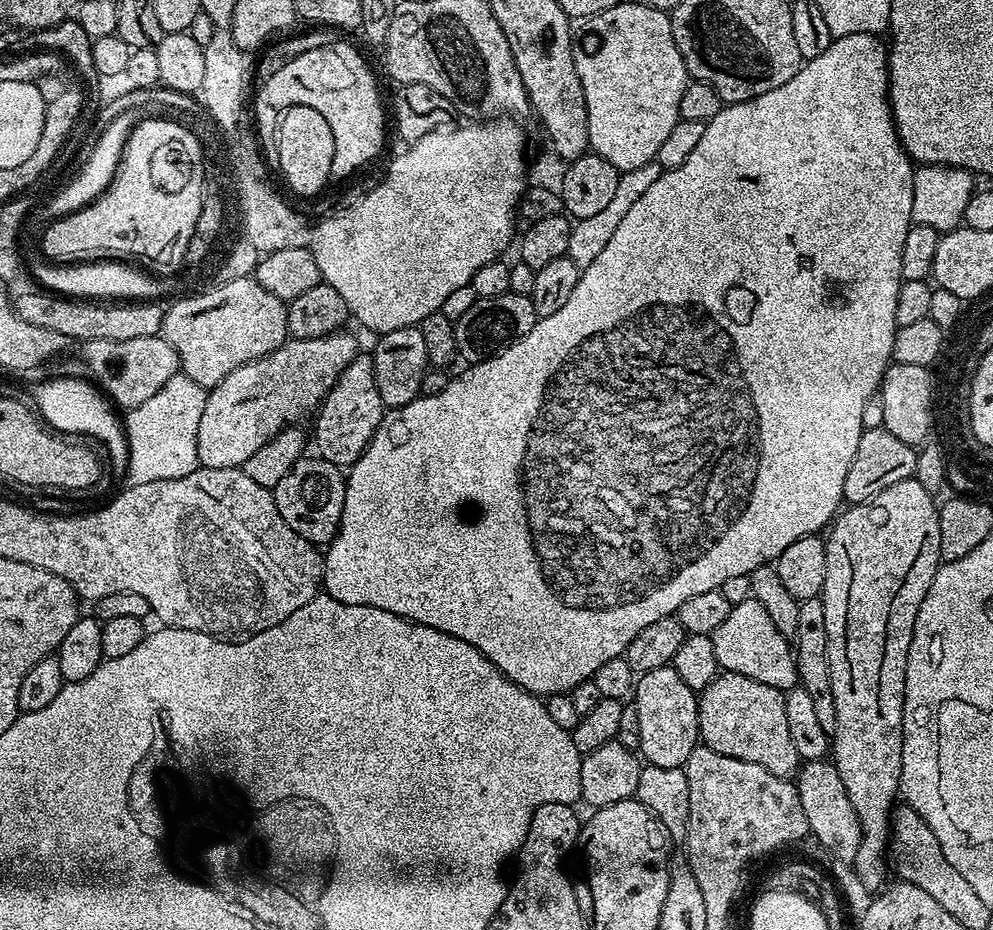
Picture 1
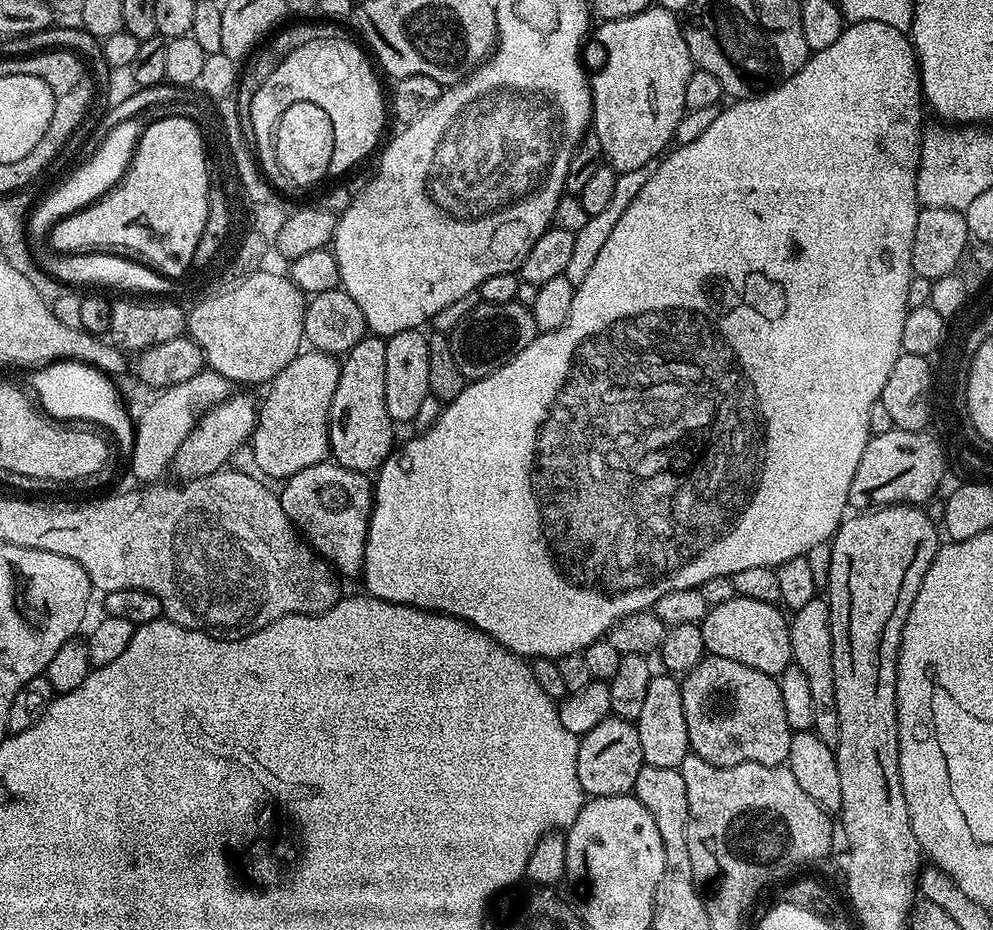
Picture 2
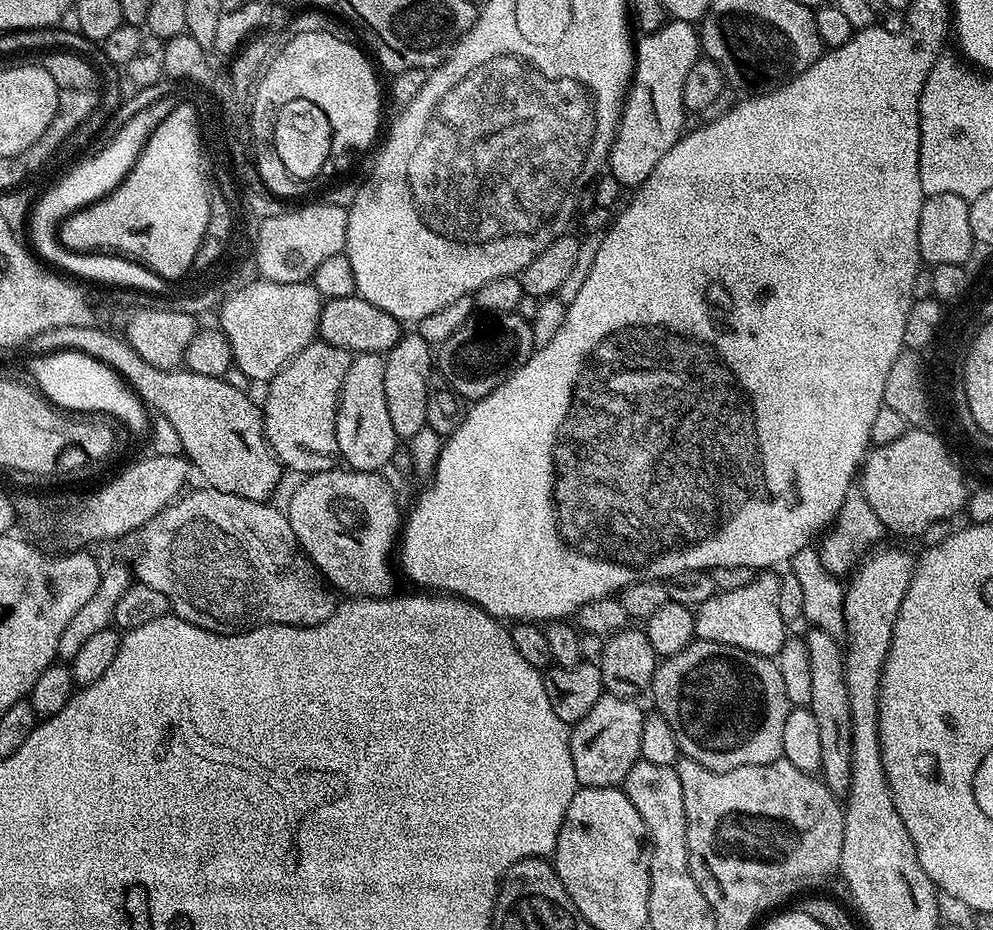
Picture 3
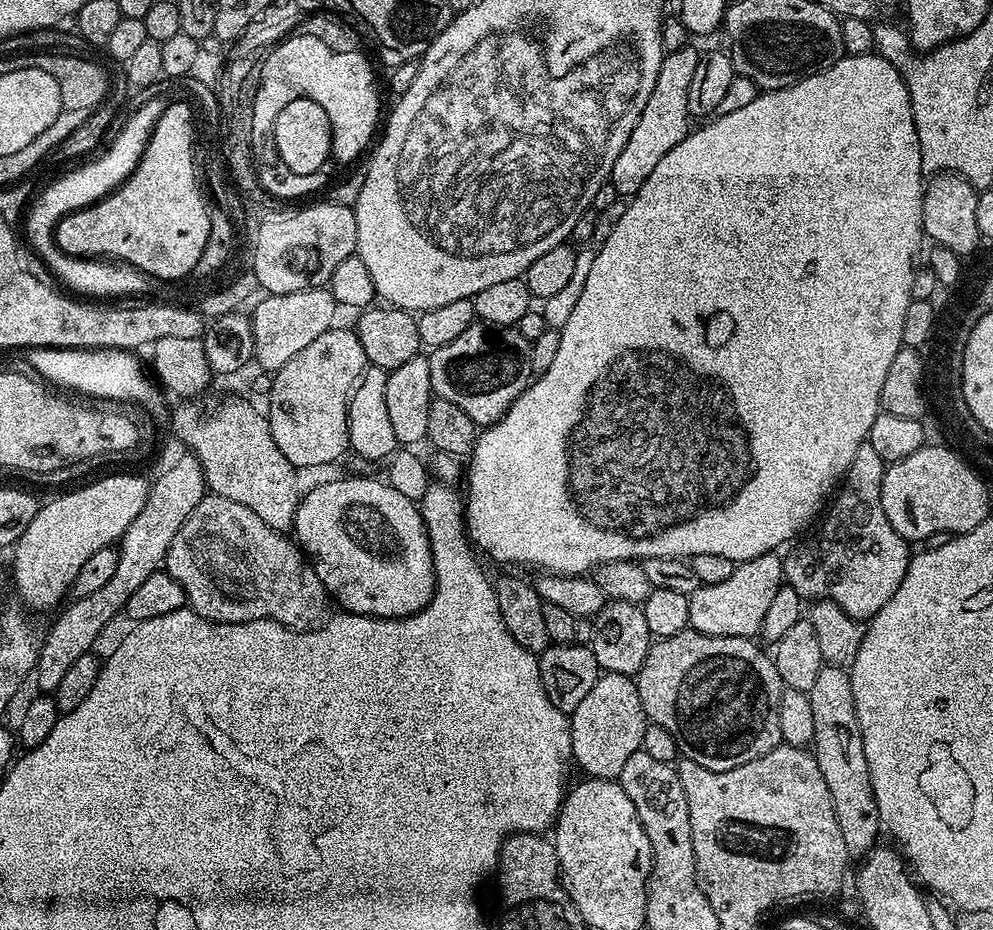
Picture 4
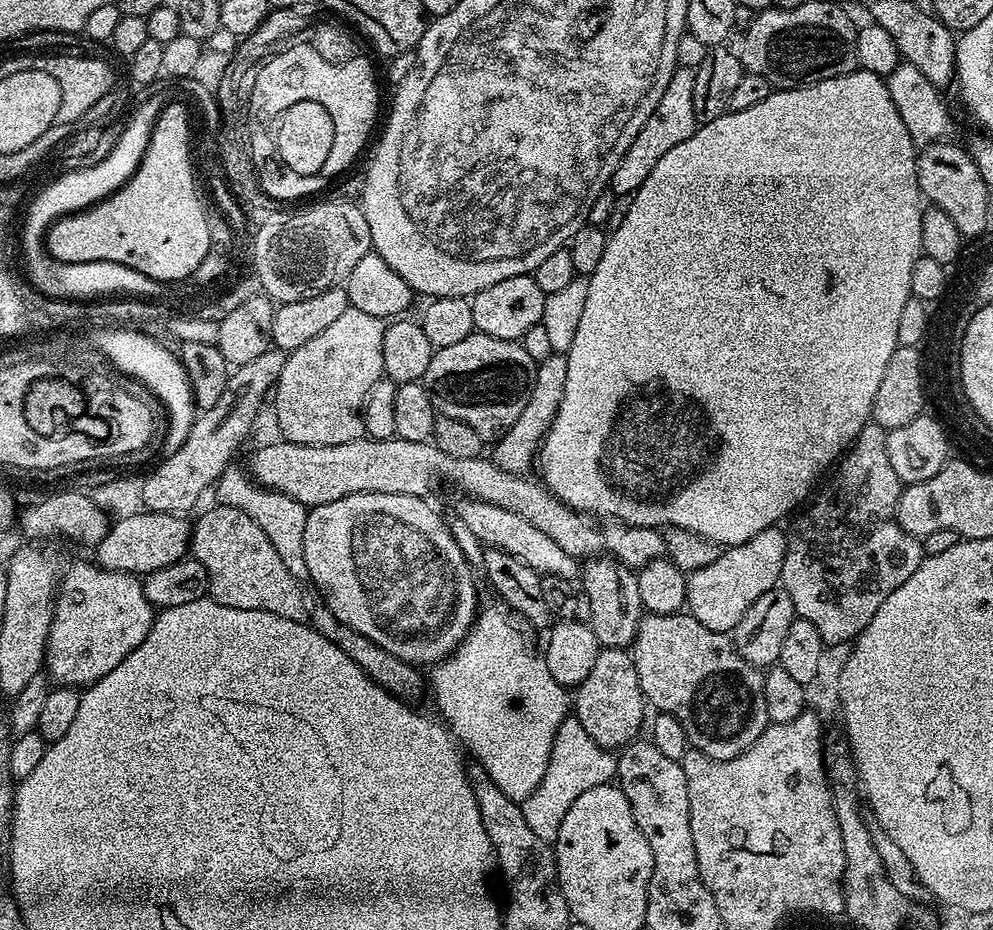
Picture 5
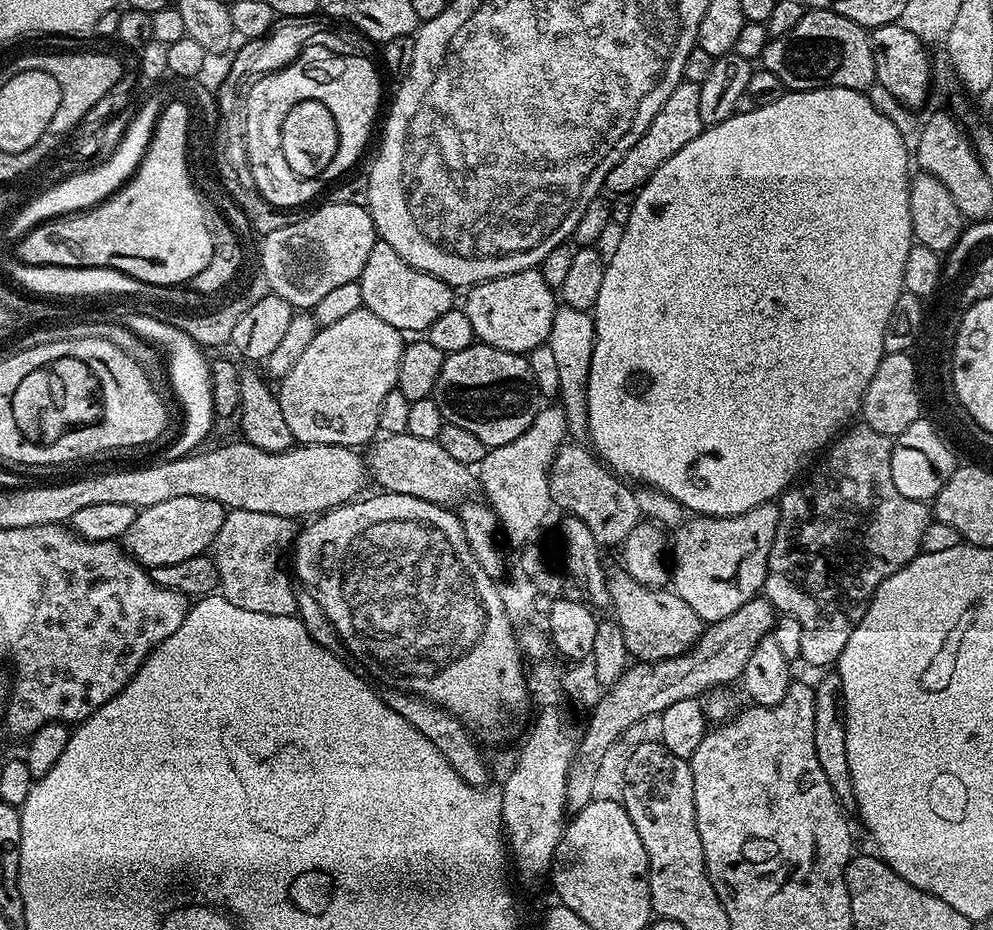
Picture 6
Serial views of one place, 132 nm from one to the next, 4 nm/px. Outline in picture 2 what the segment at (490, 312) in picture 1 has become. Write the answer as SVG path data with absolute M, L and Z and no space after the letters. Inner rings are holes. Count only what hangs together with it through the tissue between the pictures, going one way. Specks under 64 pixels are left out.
M482 302L469 316L462 318L462 322L458 322L458 326L450 333L454 362L458 362L458 370L462 370L465 381L480 380L510 362L510 358L514 358L522 350L526 350L526 346L530 346L530 342L534 342L537 335L534 314L530 308L515 302Z

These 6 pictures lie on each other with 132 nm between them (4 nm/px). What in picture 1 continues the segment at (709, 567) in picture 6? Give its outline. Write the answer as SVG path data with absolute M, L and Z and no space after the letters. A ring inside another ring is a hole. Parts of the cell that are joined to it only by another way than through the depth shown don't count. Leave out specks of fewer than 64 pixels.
M747 599L732 605L730 614L726 614L722 626L714 630L711 635L714 642L714 658L718 658L721 669L734 674L746 674L746 678L754 678L758 682L766 682L766 686L774 686L779 692L787 692L790 688L797 687L796 658L793 645L789 637L778 634L778 626L770 619L770 614L762 607L762 602Z

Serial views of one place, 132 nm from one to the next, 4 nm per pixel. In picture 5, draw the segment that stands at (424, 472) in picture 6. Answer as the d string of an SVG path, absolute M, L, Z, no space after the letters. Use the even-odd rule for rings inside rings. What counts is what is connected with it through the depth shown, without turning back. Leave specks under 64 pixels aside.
M460 498L456 504L456 516L464 523L465 530L472 532L474 539L481 540L481 545L514 554L514 558L526 562L526 566L530 566L541 576L557 576L563 580L575 581L581 575L582 568L577 557L566 554L566 550L562 550L562 546L558 546L554 538L537 530L534 522L526 522L526 518L522 518L522 514L514 510L506 510L490 502Z

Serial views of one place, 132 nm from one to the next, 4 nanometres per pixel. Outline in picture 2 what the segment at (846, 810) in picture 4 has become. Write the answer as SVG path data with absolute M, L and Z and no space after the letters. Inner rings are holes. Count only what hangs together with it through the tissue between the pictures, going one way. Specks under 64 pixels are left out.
M817 598L791 613L788 626L792 663L806 674L810 694L814 701L812 728L822 742L835 745L838 742L838 706L834 702L834 642L827 599Z

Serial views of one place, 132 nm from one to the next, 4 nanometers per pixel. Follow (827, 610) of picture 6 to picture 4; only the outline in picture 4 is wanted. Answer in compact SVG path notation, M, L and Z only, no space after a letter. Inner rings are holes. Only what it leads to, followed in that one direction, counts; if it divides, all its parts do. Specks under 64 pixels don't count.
M865 443L854 454L854 462L848 467L820 528L820 537L801 552L783 557L784 578L787 587L809 601L833 600L853 617L867 622L872 619L890 598L894 590L902 586L910 559L909 541L890 526L886 510L882 510L882 478L885 460Z

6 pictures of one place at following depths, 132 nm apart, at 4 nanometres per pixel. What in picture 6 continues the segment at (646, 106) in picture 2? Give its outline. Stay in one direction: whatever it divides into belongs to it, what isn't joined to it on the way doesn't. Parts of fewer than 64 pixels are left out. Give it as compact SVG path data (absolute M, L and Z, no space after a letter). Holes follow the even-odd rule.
M681 80L678 86L674 86L674 90L670 90L670 98L666 98L666 102L662 102L662 110L654 114L654 122L646 126L638 142L634 142L634 146L630 146L626 154L622 154L614 170L606 174L604 188L610 190L613 197L627 192L635 193L654 174L654 170L658 170L658 166L666 162L666 158L674 158L674 154L678 154L682 146L698 138L698 134L706 127L702 122L701 99L700 85L689 80Z

